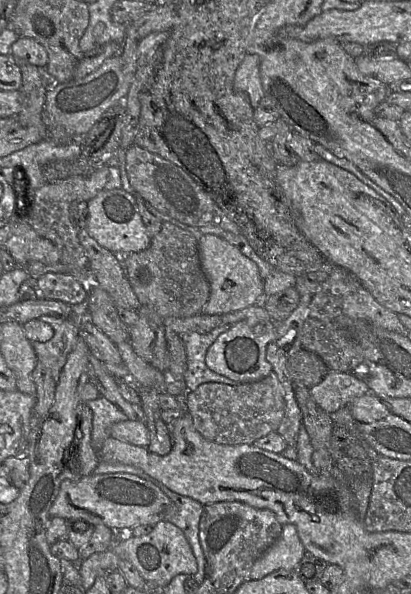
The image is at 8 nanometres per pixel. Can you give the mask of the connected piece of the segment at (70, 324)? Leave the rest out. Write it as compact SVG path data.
M87 299L80 304L70 305L72 314L69 318L42 315L39 319L49 324L54 330L52 338L46 342L31 342L38 361L47 368L56 384L68 354L72 351L78 335L78 326L88 315Z

